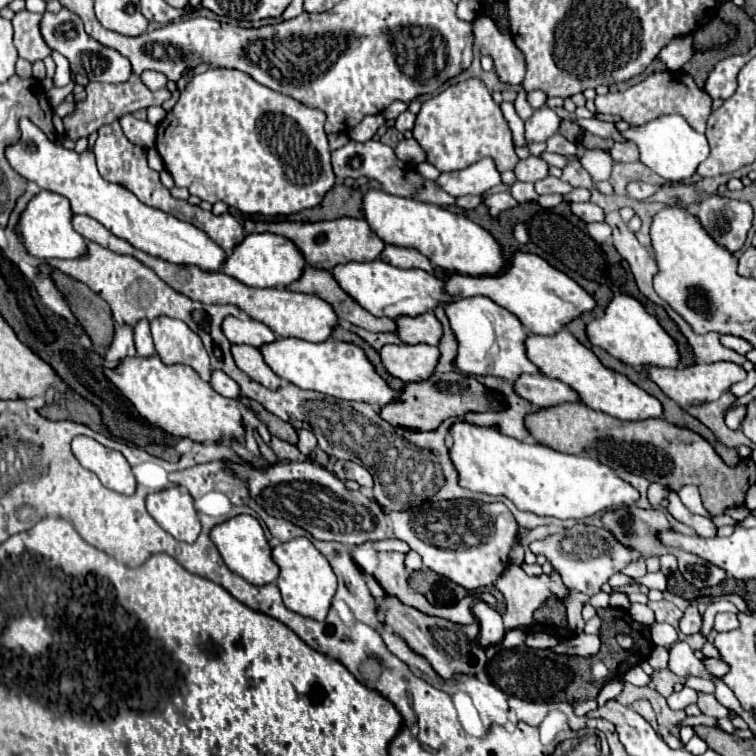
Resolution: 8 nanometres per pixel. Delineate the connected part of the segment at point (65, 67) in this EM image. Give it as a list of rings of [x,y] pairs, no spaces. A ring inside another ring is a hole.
[[[51,50],[51,58],[55,60],[57,64],[57,70],[55,70],[55,76],[53,76],[53,82],[55,86],[67,86],[71,82],[71,70],[69,70],[69,62],[65,56],[61,56],[59,52]]]

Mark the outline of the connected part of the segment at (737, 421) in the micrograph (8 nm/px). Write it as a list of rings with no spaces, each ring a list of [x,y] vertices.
[[[747,405],[736,406],[734,409],[730,410],[725,417],[726,425],[732,429],[736,430],[740,428],[741,422],[746,414]]]

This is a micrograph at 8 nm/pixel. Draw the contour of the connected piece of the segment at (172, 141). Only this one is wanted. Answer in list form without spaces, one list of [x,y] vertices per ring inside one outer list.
[[[219,68],[197,74],[189,88],[181,92],[179,102],[157,126],[155,148],[173,176],[175,186],[185,186],[189,194],[195,194],[209,204],[221,200],[243,214],[287,216],[313,208],[335,184],[335,174],[329,162],[331,150],[327,134],[323,132],[323,122],[323,110],[309,108],[291,96],[275,92],[251,80],[251,76],[243,72]]]

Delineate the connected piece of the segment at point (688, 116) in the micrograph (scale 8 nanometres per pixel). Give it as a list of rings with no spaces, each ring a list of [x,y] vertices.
[[[671,70],[669,72],[657,72],[657,74],[647,76],[643,82],[631,86],[625,92],[615,92],[615,94],[609,92],[605,96],[597,96],[595,106],[597,106],[597,112],[619,116],[631,128],[649,124],[651,120],[657,120],[657,118],[667,116],[667,114],[679,114],[689,122],[689,126],[693,130],[705,132],[705,124],[707,124],[707,118],[711,114],[711,98],[707,96],[707,92],[697,88],[693,78],[685,72],[681,72],[681,70],[677,70],[677,72],[671,72]]]

